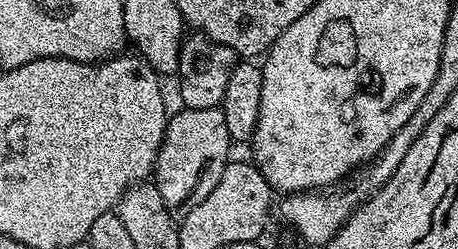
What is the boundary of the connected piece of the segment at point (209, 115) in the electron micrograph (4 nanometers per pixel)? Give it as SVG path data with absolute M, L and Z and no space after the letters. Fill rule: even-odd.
M221 106L199 110L182 108L179 111L179 114L169 115L162 147L152 171L152 181L172 212L185 212L200 204L200 200L204 200L204 196L216 188L227 162L232 158L228 124L224 124Z

